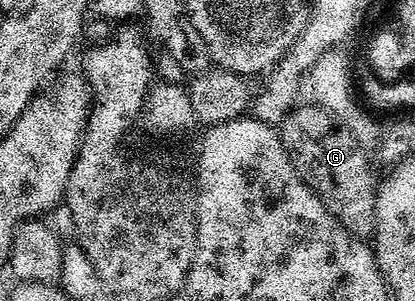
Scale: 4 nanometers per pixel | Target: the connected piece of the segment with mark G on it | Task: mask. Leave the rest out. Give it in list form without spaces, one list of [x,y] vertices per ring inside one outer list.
[[[308,103],[305,109],[300,108],[293,108],[278,127],[280,142],[296,174],[350,235],[375,238],[378,176],[368,162],[369,150],[362,148],[356,136],[319,105]]]

